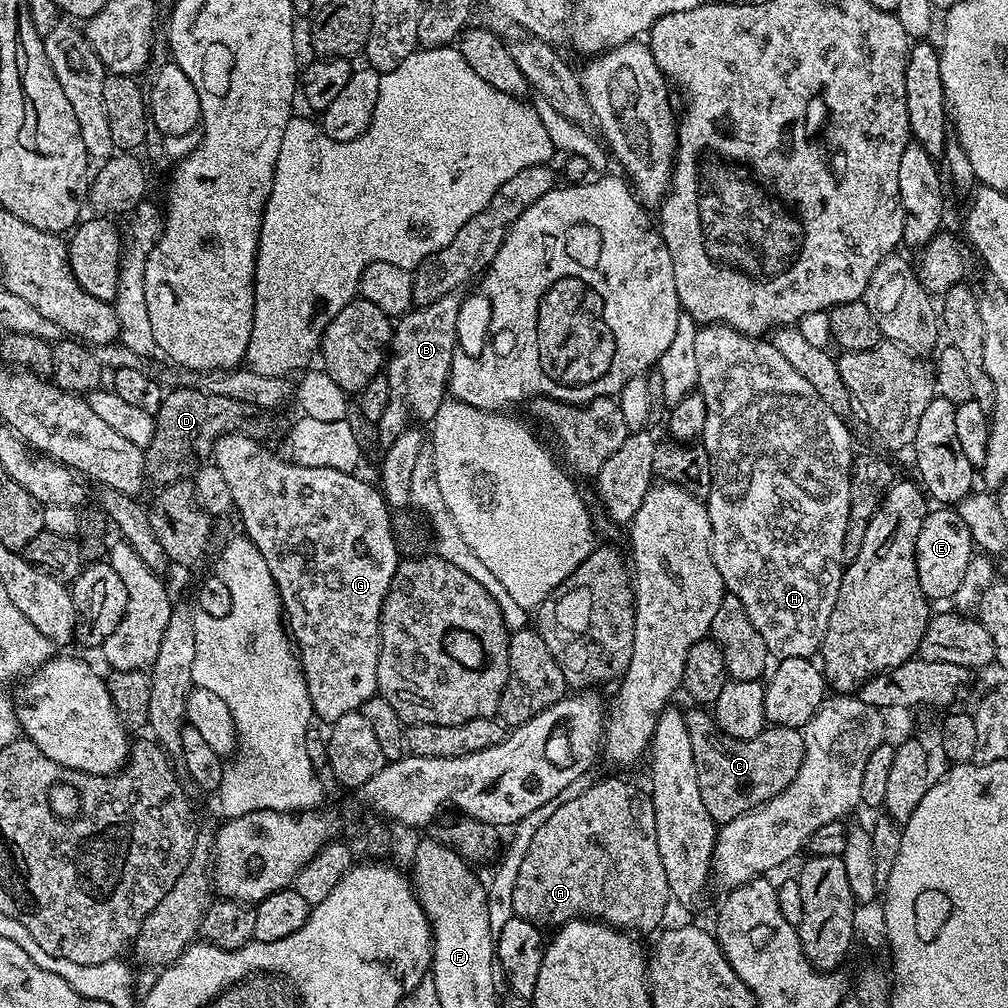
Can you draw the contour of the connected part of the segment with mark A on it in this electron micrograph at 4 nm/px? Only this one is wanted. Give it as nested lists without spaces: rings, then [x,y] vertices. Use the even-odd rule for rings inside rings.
[[[604,780],[593,788],[578,791],[576,798],[560,806],[534,835],[514,882],[515,915],[541,930],[556,930],[572,920],[587,918],[599,920],[609,928],[648,932],[665,923],[664,911],[668,904],[670,893],[666,869],[662,867],[662,854],[658,854],[654,806],[649,793],[635,788],[628,780]]]

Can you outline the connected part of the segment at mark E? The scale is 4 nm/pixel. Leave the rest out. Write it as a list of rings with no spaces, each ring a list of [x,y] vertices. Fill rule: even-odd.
[[[952,506],[933,507],[925,516],[916,538],[916,569],[922,594],[932,602],[951,601],[958,586],[962,586],[966,566],[970,566],[973,555],[972,532],[966,522],[962,522],[959,511]]]

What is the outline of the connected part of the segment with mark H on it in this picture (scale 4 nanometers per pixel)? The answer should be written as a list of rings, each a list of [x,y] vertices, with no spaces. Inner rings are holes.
[[[706,324],[696,329],[694,338],[694,355],[698,361],[698,378],[696,386],[700,397],[706,402],[706,426],[702,437],[702,447],[710,458],[712,467],[712,485],[706,498],[708,517],[712,527],[712,557],[714,566],[718,566],[718,574],[722,574],[725,589],[732,592],[746,606],[746,614],[750,614],[750,622],[754,622],[754,630],[762,634],[762,642],[766,642],[769,653],[773,657],[786,658],[815,657],[820,651],[820,644],[826,634],[826,626],[830,622],[830,610],[834,610],[834,602],[838,602],[838,590],[844,577],[846,563],[843,560],[843,538],[848,531],[848,515],[850,514],[850,478],[854,457],[852,436],[844,425],[845,417],[834,411],[786,362],[786,358],[778,350],[774,350],[771,342],[764,338],[747,336],[745,332],[726,326],[725,324]]]

